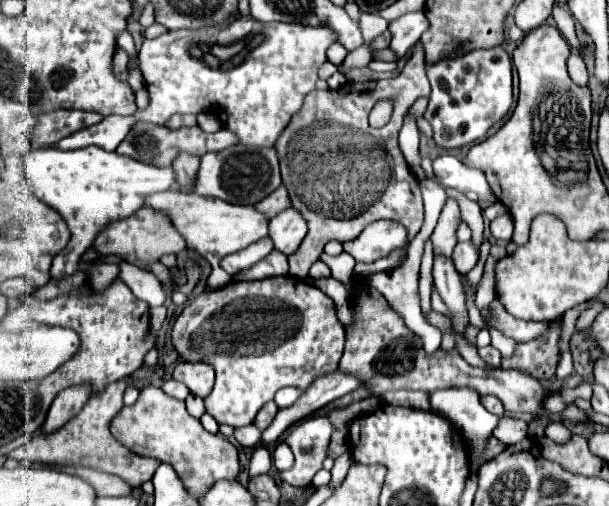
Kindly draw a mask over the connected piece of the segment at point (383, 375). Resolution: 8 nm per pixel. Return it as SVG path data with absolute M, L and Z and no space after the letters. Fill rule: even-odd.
M356 281L356 299L354 299L354 323L348 327L346 347L344 355L340 359L340 371L356 375L362 379L362 383L376 395L384 395L388 391L396 389L412 389L412 391L440 391L440 389L452 389L452 387L468 387L476 391L478 395L496 395L508 415L520 417L520 415L550 415L554 421L570 419L570 421L584 421L586 415L574 405L568 405L568 409L560 415L546 413L542 409L544 389L542 385L520 373L520 371L506 371L506 369L478 369L470 367L456 351L442 353L436 351L434 355L426 355L420 339L404 325L404 321L390 311L388 301L372 287L364 285L362 281Z

